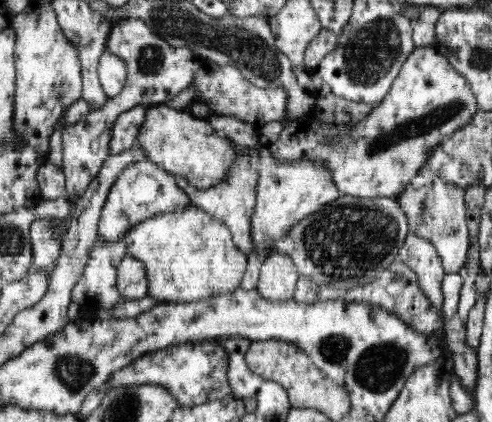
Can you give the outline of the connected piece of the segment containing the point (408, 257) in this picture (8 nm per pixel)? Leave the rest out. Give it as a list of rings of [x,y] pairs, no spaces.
[[[408,230],[397,258],[417,274],[420,289],[424,291],[432,307],[438,311],[443,322],[446,322],[442,316],[444,307],[442,280],[446,271],[432,244]]]

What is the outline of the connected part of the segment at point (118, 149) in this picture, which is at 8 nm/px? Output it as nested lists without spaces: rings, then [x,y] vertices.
[[[138,105],[116,117],[109,140],[109,156],[122,154],[124,150],[136,145],[139,128],[150,107],[152,105]]]

